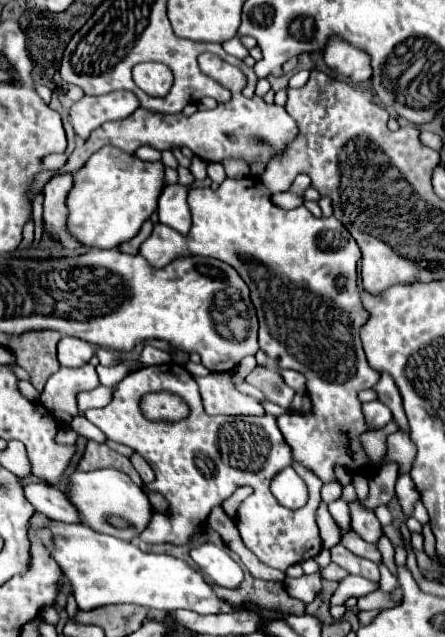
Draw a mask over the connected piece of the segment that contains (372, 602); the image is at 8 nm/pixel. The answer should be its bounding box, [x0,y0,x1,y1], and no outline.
[357,589,401,611]

